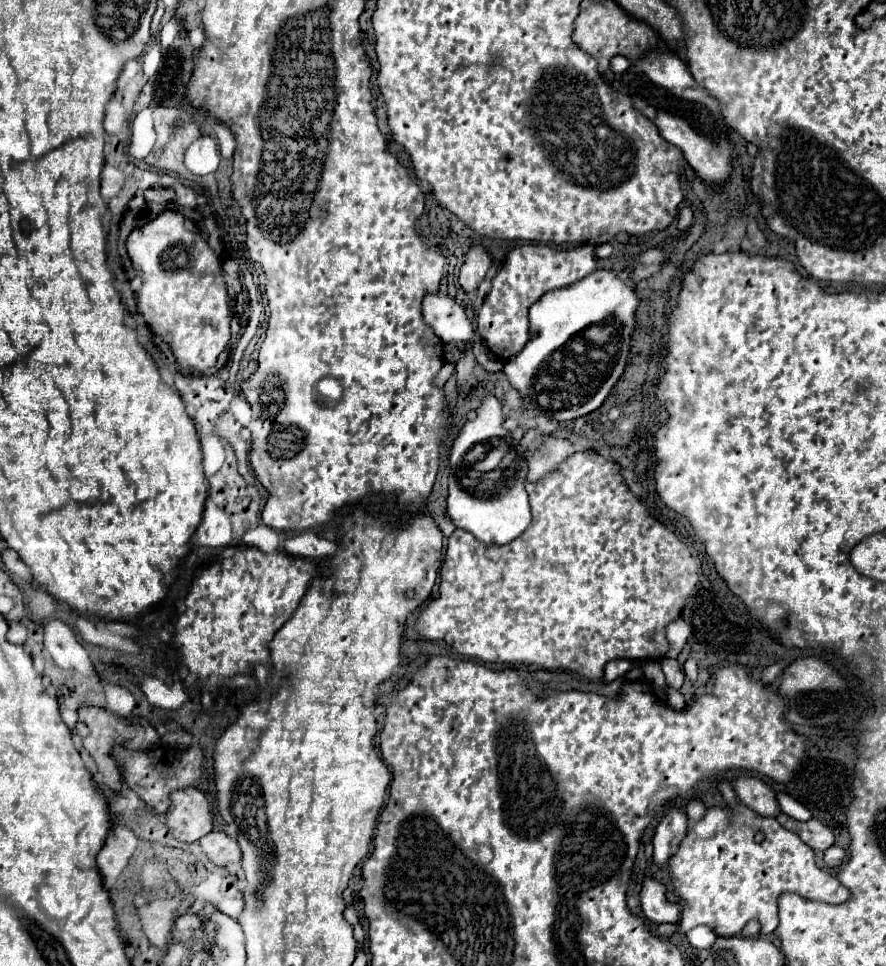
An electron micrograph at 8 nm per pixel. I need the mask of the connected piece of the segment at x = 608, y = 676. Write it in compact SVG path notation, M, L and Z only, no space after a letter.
M610 660L604 668L604 680L614 682L618 676L626 674L632 668L632 660Z

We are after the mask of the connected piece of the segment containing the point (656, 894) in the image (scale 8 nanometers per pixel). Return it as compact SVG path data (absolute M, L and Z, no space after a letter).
M646 878L642 886L642 894L640 894L642 912L654 924L664 924L664 922L676 924L680 918L680 906L668 902L664 894L666 894L664 884L660 884L658 880Z

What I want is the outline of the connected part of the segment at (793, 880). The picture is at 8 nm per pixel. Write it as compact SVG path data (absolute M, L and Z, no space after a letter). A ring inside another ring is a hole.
M744 804L736 806L736 810L710 808L706 816L688 830L678 848L678 854L670 858L670 878L676 894L684 900L682 918L678 924L682 932L690 932L696 926L708 926L718 936L738 936L750 920L758 920L762 924L762 934L772 934L778 926L776 902L786 892L826 904L842 904L850 898L850 892L840 886L838 878L816 866L810 846L806 846L796 834L784 830L774 818L760 818L758 814L752 814L752 810L748 810ZM756 830L762 830L766 834L764 842L760 844L754 842Z

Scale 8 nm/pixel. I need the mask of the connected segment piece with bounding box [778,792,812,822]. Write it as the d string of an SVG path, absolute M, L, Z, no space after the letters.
M780 792L778 794L778 798L780 798L780 808L782 808L782 812L784 814L788 814L790 818L794 818L794 820L810 820L812 818L812 814L810 814L810 810L806 808L806 806L802 806L800 802L796 802L792 796L788 796L788 794L784 794L784 792Z

